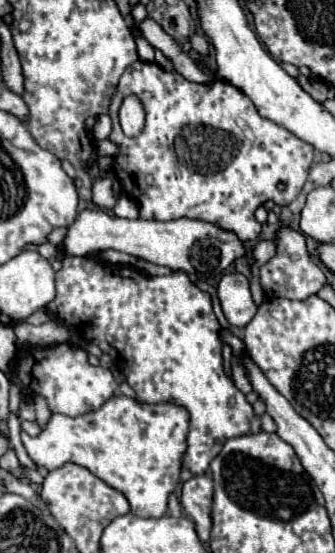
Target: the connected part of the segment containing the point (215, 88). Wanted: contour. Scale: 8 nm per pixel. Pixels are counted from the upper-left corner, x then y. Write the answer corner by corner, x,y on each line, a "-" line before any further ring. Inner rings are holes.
136,61
134,67
128,67
122,73
108,113
112,117
112,133
108,139
118,145
112,167
122,191
138,203
142,219
168,221
192,217
216,223
222,229
236,233
242,241
254,241
260,235
260,223
256,221
254,211
268,199
278,205
294,201
314,161
316,149
310,143
304,143
278,123
260,117
254,103
234,85
224,81
216,81
214,85
190,83
180,73
166,73
156,63
-
128,95
136,95
146,111
146,125
136,137
126,137
118,121
118,109
-
240,123
246,123
246,131
252,133
246,135
240,129
-
280,183
286,187
278,189

